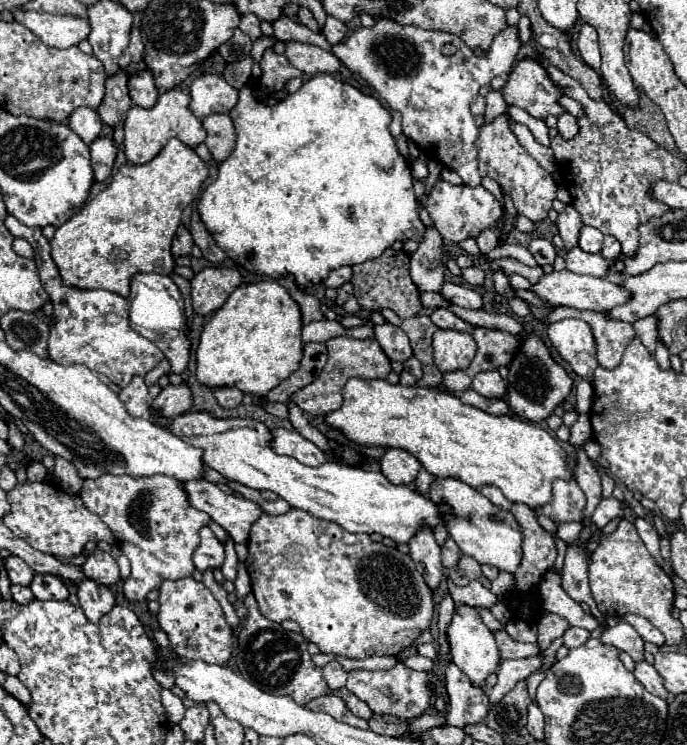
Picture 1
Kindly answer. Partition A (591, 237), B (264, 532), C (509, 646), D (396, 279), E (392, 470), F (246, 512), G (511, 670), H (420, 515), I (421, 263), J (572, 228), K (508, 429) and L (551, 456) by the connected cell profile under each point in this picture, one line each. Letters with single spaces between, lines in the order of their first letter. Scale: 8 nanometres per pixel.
A
B
C
D
E
F
G
H
I
J
K L

